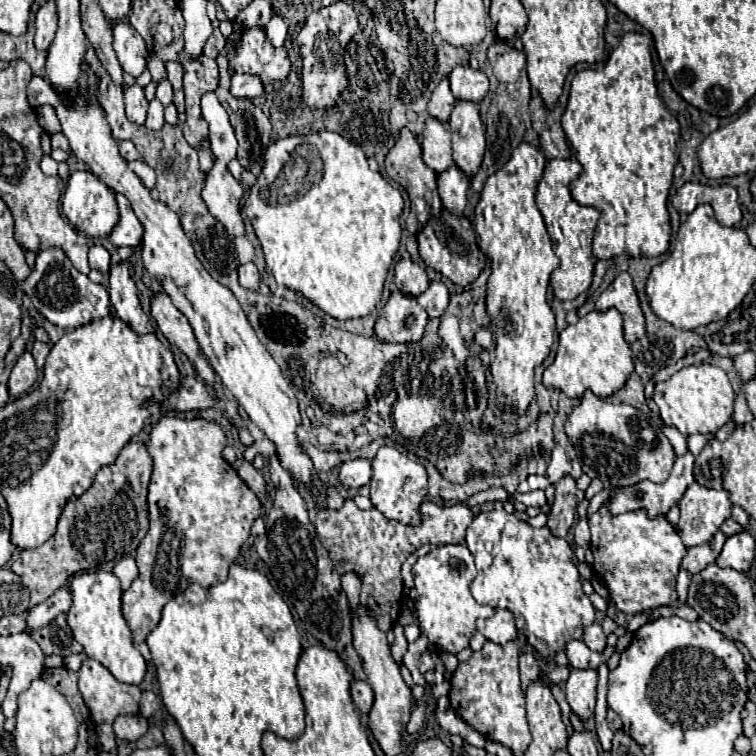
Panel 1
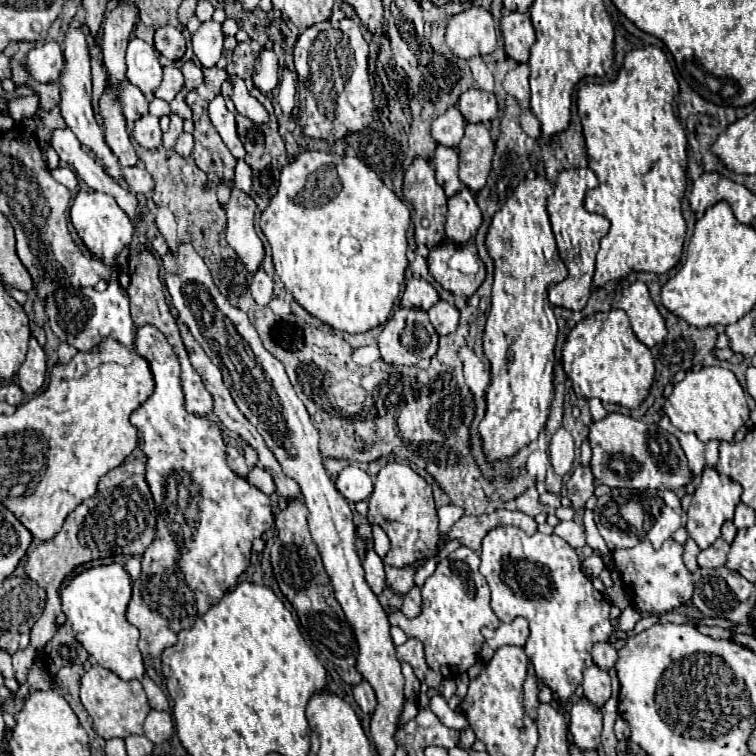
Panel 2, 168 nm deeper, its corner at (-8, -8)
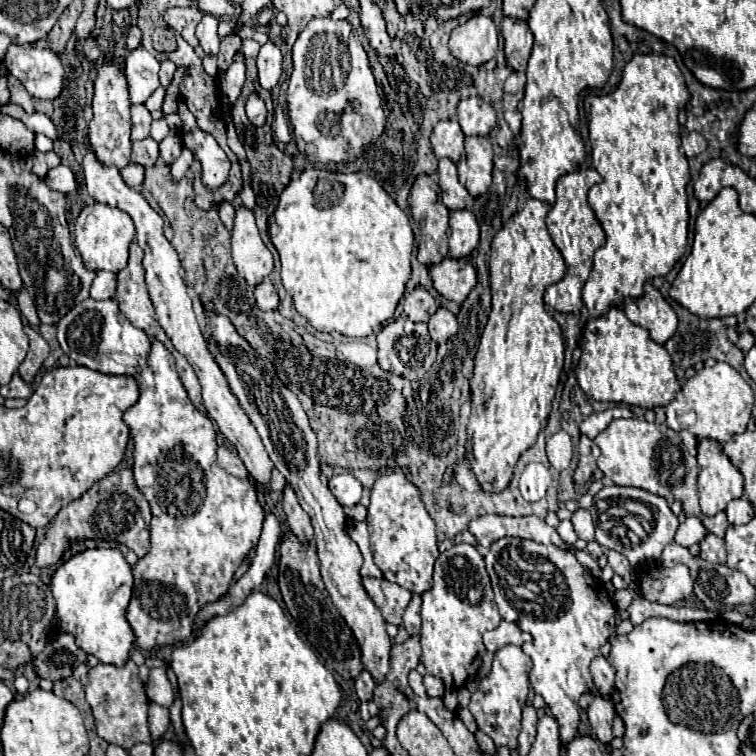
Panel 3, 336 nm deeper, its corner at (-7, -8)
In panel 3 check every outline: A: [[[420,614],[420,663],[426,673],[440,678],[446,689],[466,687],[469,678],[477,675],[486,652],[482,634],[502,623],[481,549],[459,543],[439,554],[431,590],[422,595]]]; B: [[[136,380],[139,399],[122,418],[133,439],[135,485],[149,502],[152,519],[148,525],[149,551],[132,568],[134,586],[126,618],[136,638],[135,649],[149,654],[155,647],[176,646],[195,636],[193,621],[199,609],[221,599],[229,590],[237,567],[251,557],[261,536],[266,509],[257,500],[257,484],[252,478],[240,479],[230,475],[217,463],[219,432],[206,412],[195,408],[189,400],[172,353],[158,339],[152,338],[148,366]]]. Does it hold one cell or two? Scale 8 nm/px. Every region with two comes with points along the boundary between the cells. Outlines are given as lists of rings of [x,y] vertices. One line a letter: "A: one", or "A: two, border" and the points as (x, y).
A: one
B: one

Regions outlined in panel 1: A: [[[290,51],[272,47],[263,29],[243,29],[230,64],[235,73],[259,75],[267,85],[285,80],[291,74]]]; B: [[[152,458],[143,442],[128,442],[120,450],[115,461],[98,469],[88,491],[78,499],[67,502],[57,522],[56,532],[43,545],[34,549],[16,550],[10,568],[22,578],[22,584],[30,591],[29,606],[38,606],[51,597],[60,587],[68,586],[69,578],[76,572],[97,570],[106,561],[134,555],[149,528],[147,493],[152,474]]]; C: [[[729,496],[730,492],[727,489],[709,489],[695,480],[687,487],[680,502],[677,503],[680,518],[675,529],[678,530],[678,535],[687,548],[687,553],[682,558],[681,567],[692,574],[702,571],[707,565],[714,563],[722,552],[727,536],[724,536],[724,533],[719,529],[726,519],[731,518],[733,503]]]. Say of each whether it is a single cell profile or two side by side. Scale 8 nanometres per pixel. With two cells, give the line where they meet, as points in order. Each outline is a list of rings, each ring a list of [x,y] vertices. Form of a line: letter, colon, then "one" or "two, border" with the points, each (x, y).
A: one
B: one
C: two, border (719, 530), (703, 543), (687, 548)

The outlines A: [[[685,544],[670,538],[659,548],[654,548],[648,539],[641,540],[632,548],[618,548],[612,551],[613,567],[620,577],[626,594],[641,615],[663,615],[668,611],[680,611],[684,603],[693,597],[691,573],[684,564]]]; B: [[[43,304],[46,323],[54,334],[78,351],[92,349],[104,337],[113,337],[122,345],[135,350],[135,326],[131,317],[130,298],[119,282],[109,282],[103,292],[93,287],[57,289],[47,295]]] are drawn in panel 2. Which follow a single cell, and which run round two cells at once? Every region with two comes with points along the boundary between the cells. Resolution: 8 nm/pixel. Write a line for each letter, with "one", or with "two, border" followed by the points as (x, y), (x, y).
A: one
B: one

